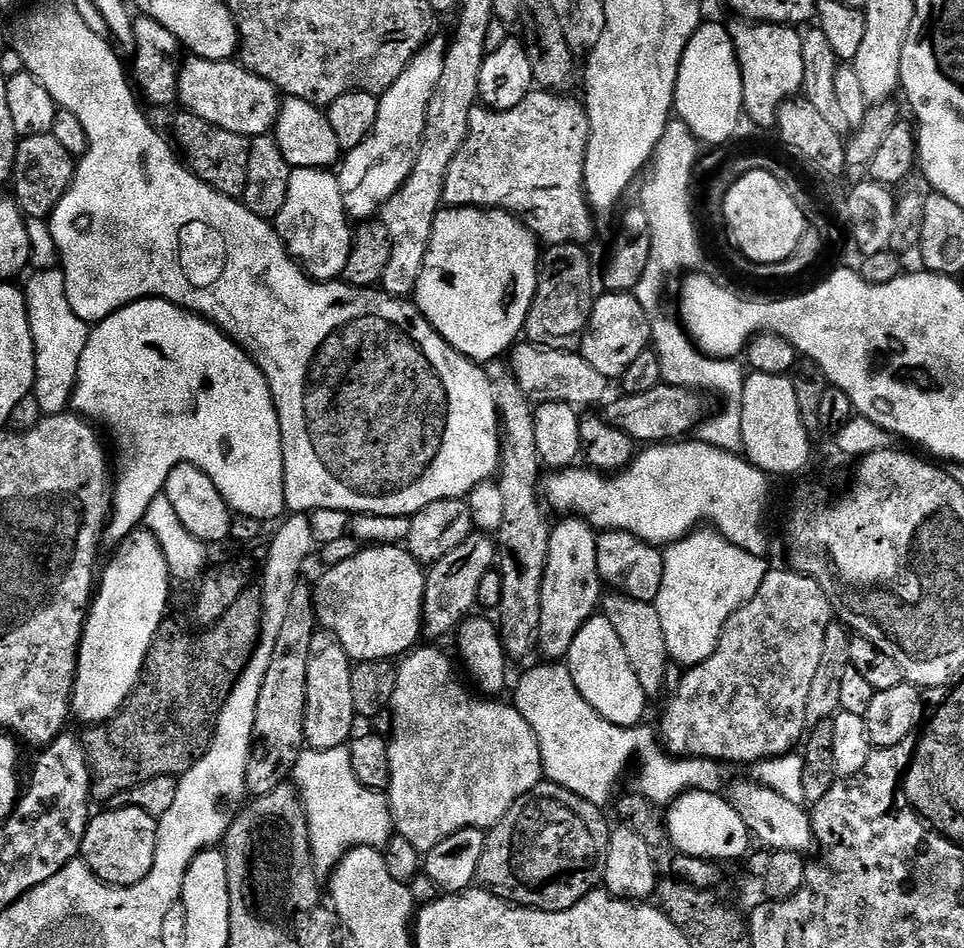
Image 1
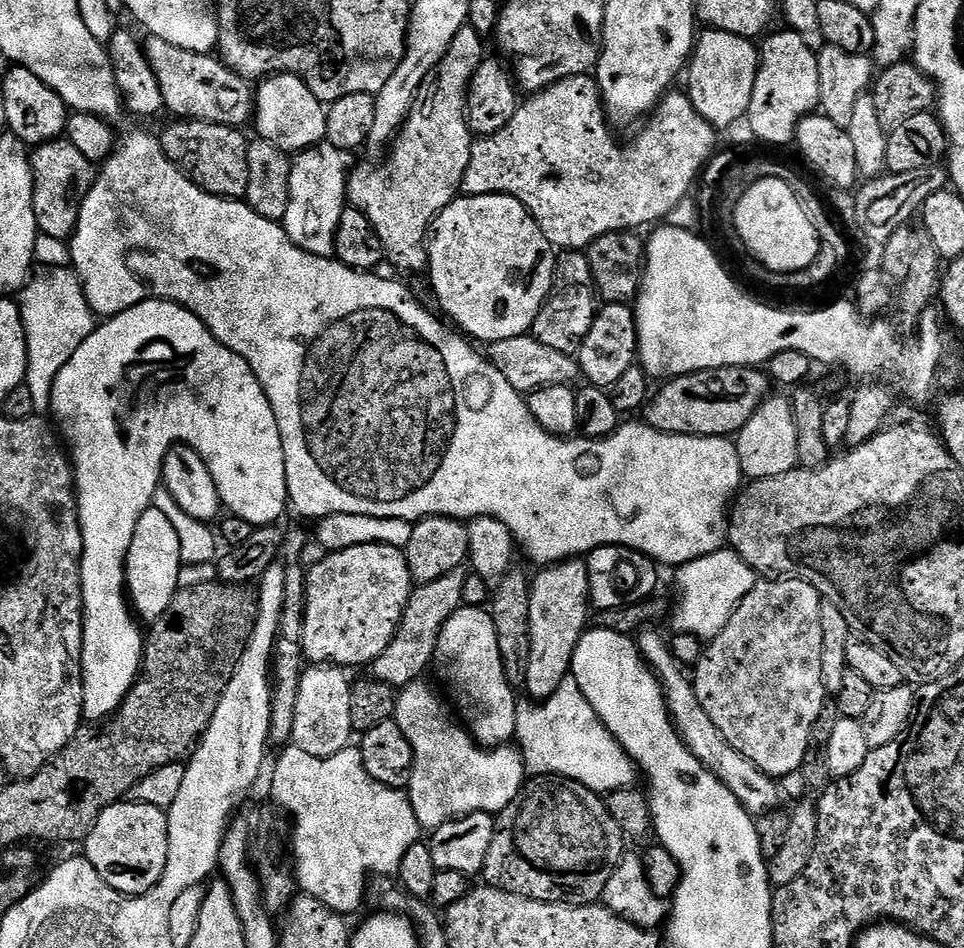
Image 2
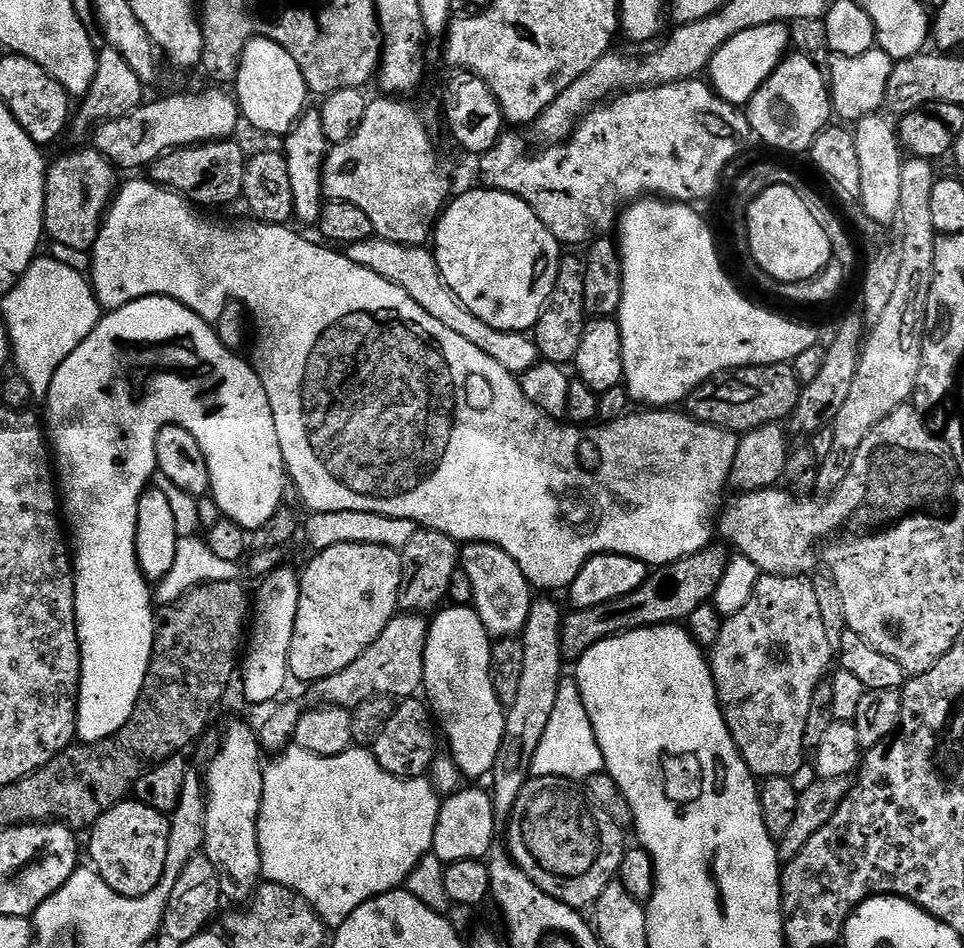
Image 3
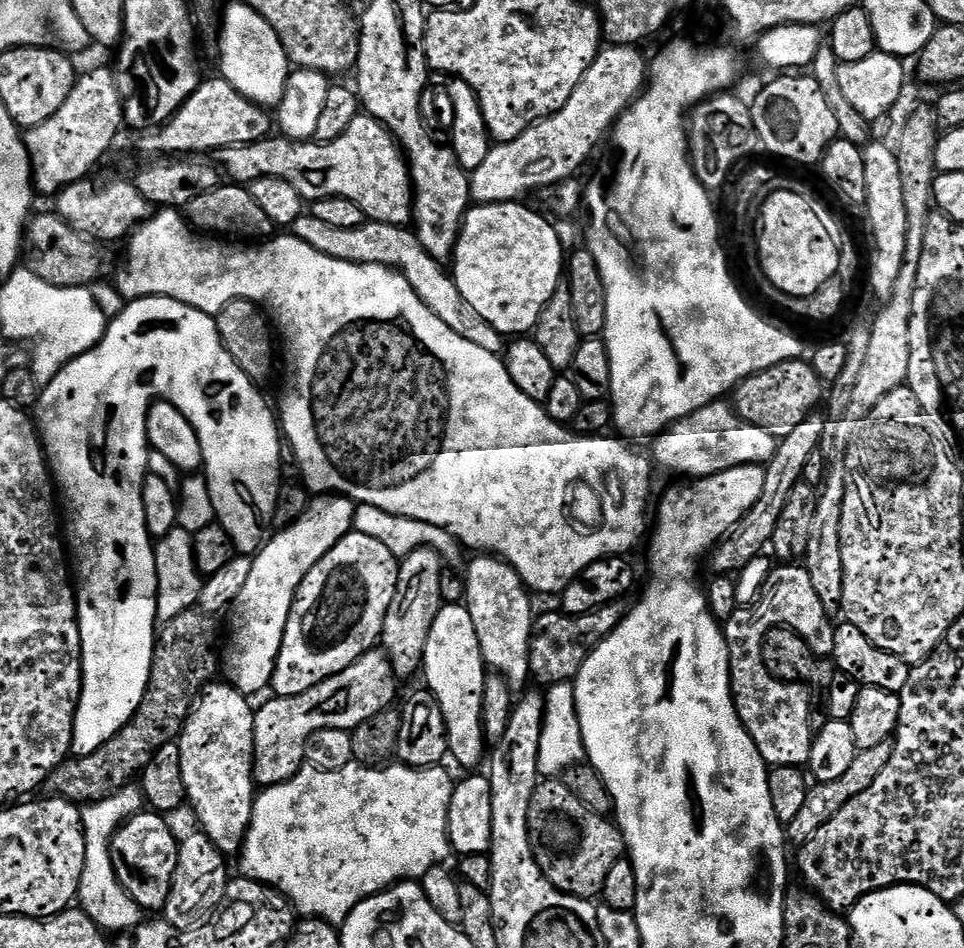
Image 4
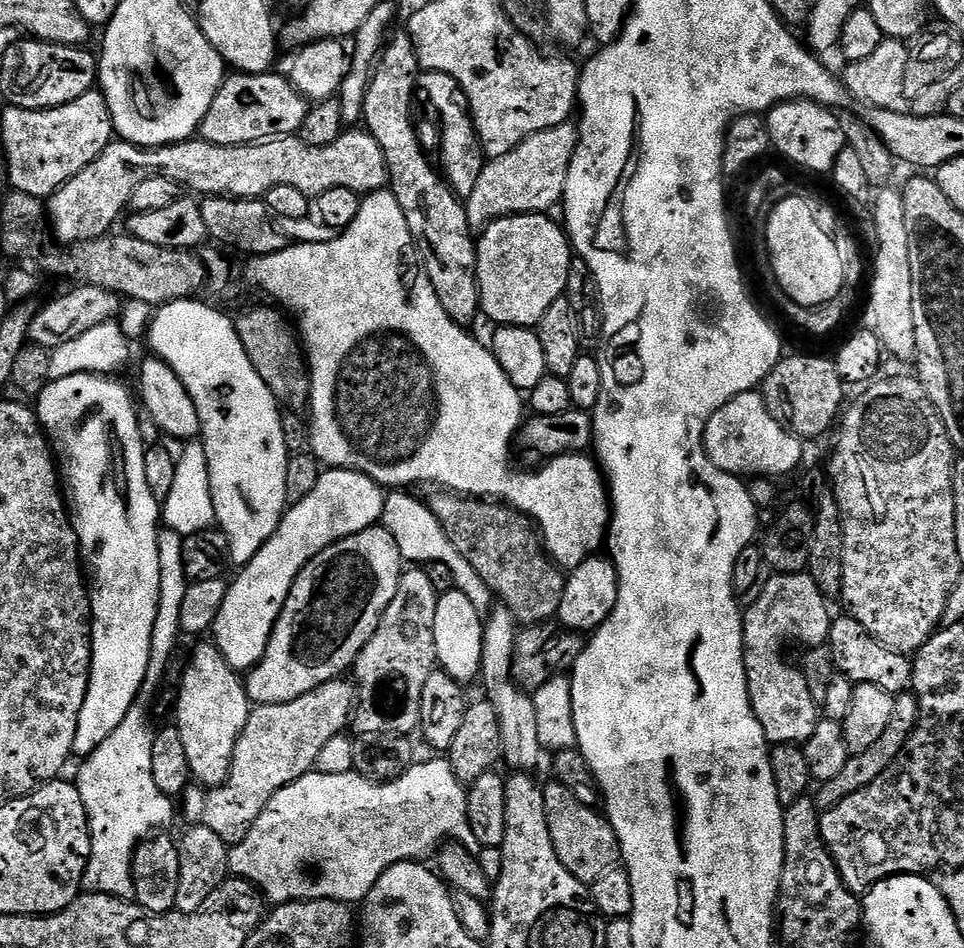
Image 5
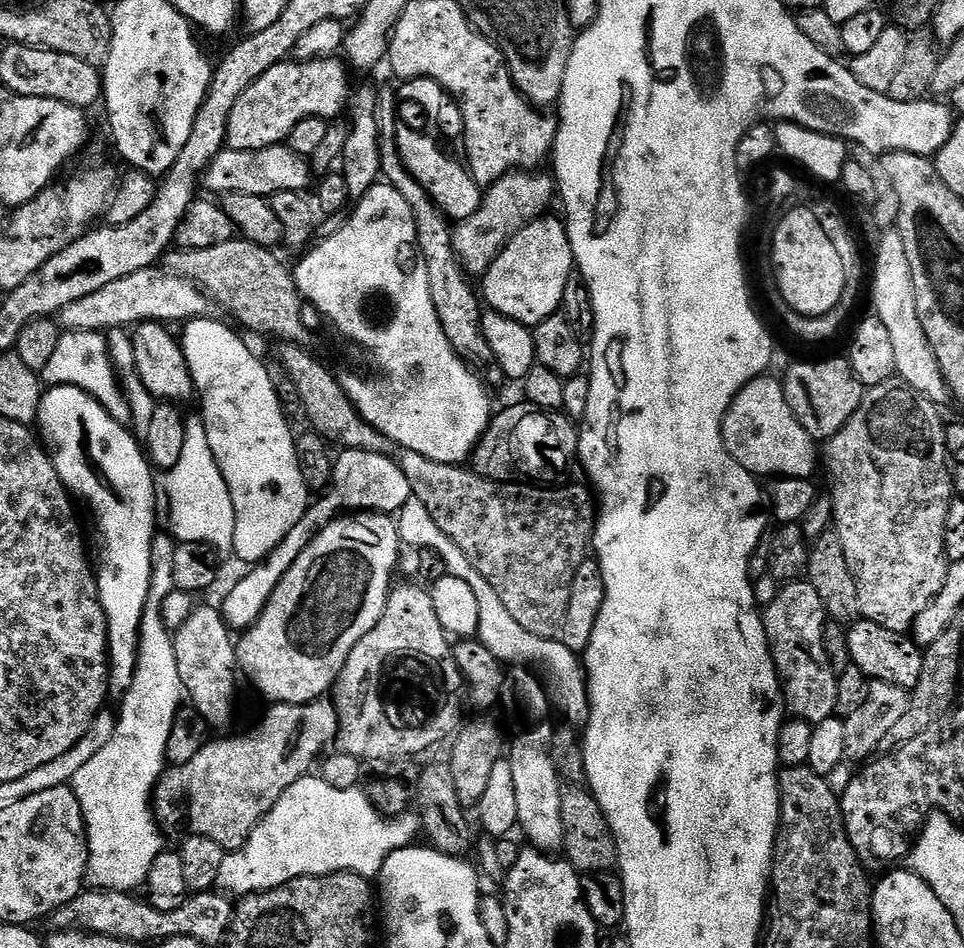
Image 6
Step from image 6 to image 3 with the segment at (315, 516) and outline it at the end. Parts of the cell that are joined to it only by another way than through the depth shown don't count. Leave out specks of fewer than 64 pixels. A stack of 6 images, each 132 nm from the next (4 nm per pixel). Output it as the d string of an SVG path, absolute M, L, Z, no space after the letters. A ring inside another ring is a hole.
M283 566L259 581L260 589L254 592L254 619L250 624L250 639L242 660L244 696L252 704L268 704L281 699L280 691L290 684L288 655L290 638L294 638L294 618L300 601L300 578L297 569Z

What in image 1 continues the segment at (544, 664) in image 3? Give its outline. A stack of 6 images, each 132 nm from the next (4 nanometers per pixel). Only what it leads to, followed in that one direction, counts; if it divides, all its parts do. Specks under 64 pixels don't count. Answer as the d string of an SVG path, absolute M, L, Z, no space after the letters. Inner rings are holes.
M564 518L550 534L546 574L542 578L542 622L538 652L545 661L565 659L578 638L578 630L597 615L602 604L602 581L598 574L597 529L581 518Z

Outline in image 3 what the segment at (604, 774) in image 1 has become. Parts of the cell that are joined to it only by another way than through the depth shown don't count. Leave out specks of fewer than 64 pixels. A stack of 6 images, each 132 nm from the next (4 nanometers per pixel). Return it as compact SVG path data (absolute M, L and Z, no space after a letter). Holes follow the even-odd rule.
M561 679L558 694L562 702L550 713L546 734L542 734L542 742L538 742L532 763L532 776L557 776L573 782L583 782L605 771L604 755L598 746L590 714L586 714L586 702L582 702L580 687L575 679Z

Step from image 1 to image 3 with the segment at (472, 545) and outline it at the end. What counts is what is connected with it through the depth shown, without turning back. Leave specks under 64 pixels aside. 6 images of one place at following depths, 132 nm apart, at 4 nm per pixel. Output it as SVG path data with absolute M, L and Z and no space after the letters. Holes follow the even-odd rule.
M397 614L378 634L378 638L361 656L354 658L346 670L338 670L325 680L311 685L313 701L324 706L353 709L375 696L412 698L424 687L424 659L428 641L429 621L420 614Z

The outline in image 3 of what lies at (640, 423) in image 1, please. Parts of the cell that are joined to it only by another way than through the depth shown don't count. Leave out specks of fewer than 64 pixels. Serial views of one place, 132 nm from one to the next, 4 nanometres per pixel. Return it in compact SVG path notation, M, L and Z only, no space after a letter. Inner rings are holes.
M791 363L749 364L746 368L713 376L700 384L688 395L686 412L693 420L701 420L703 424L713 424L728 432L745 434L767 424L779 425L787 421L798 406L801 387Z

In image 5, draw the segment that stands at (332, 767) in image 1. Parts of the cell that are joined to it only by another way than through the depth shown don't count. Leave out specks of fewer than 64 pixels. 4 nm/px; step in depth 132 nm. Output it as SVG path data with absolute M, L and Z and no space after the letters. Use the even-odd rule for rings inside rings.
M447 759L424 760L421 764L420 761L413 763L412 768L406 770L406 774L387 782L367 780L355 770L346 774L322 774L313 770L307 772L302 778L298 778L290 786L278 790L278 794L274 794L274 798L270 798L266 810L262 810L262 814L254 822L250 834L246 834L246 838L242 838L240 844L231 845L228 853L228 871L233 877L247 880L259 891L261 888L272 899L273 905L288 904L291 900L342 900L345 904L352 906L355 905L355 900L356 903L363 902L368 897L370 890L374 890L374 882L378 882L378 878L382 878L382 874L386 874L386 870L390 870L390 866L407 860L423 861L425 858L431 857L441 844L451 840L464 844L466 850L471 852L479 853L481 850L480 842L474 836L474 830L468 817L468 788L461 784Z

